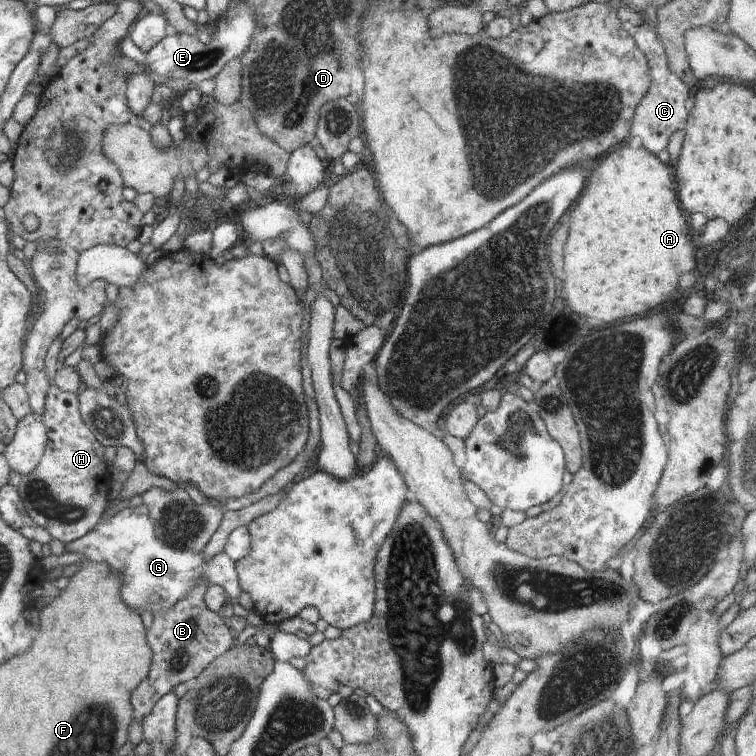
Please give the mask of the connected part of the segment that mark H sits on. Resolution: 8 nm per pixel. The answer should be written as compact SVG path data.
M53 382L50 384L42 420L42 426L46 427L47 432L45 451L38 466L30 474L22 475L17 486L28 516L37 525L45 528L53 539L61 540L64 545L82 538L99 523L102 513L109 505L110 484L113 480L112 472L104 459L104 447L82 420L78 395L74 392L64 392Z

